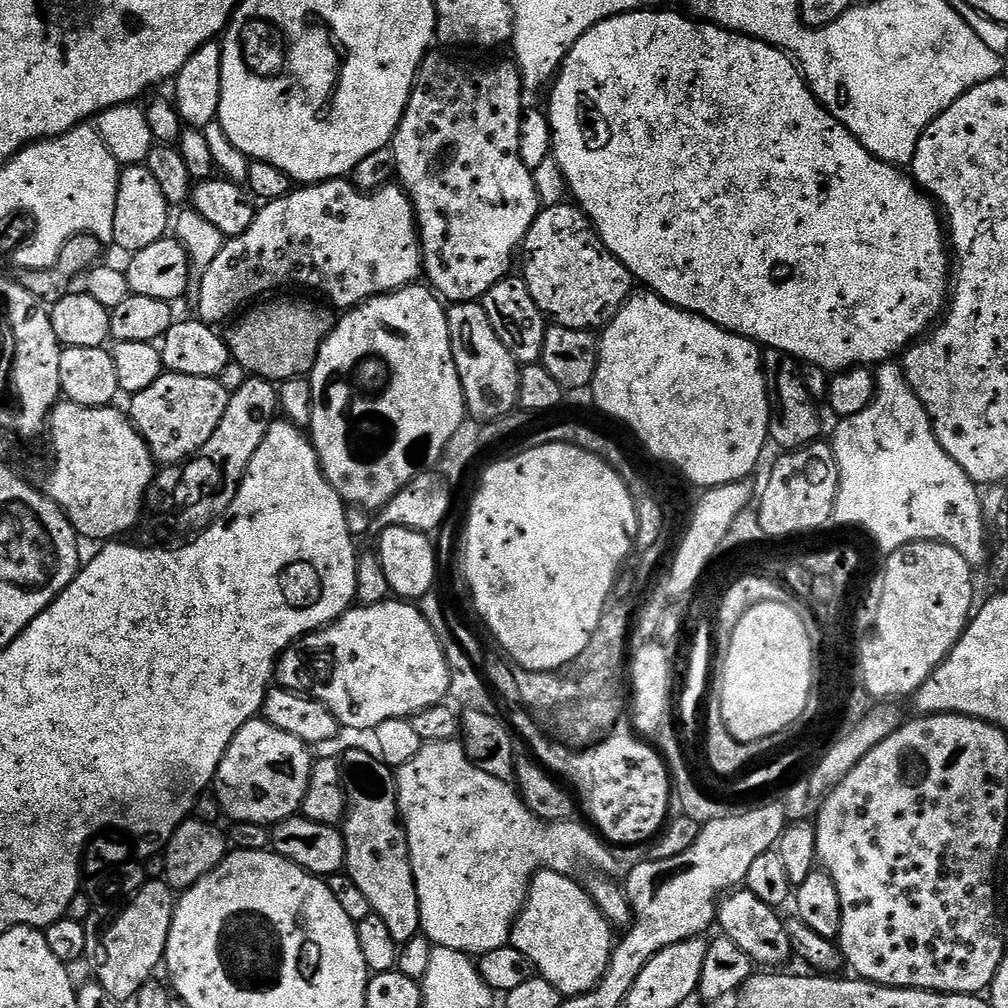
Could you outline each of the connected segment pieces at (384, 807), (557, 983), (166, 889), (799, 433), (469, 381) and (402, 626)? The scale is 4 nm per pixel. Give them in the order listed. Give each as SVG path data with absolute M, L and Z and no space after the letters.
M352 748L342 759L346 815L342 821L346 874L366 894L373 913L386 922L397 946L421 935L420 903L414 882L408 835L400 819L400 801L396 799L393 769L385 766L371 751Z
M541 870L532 878L524 908L512 927L510 944L511 947L522 950L522 954L526 954L533 969L543 980L550 982L550 986L559 990L561 997L571 998L582 996L591 988L595 988L597 982L606 974L614 947L612 932L614 933L613 925L600 913L579 879Z
M149 880L143 883L138 896L112 923L98 940L98 914L92 913L84 921L87 930L87 963L95 974L95 981L115 1001L126 1004L133 1001L138 990L154 975L154 970L163 963L166 942L173 922L176 907L175 891L166 880Z
M764 348L762 359L768 391L768 405L772 411L768 427L771 443L777 444L780 450L804 448L808 444L817 443L821 439L820 416L816 413L818 404L806 390L806 382L802 382L801 361L773 348Z
M483 303L452 304L447 309L448 329L458 378L464 391L464 406L469 417L489 422L510 415L518 404L521 365L502 346L502 338L494 334Z
M389 598L374 606L353 606L327 628L297 640L280 655L274 680L281 688L322 702L334 714L341 729L371 733L382 722L390 722L390 718L411 718L415 712L445 703L450 670L438 634L434 634L419 607L399 598Z

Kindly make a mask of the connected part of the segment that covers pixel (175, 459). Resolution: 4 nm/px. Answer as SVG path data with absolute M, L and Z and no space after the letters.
M165 371L154 382L154 386L131 393L129 400L132 401L126 407L126 412L136 431L148 443L153 461L161 465L179 466L191 461L193 456L200 453L202 446L210 442L214 430L218 430L218 422L222 422L226 414L229 395L215 376Z

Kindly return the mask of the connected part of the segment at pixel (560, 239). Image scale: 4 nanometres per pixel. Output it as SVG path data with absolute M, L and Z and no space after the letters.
M563 202L558 205L550 206L549 208L541 207L539 214L536 216L536 220L530 226L530 230L526 234L522 248L523 251L528 251L524 256L524 272L522 271L522 278L528 284L528 289L534 298L534 302L538 302L540 311L544 313L545 317L547 317L552 324L561 324L567 328L603 329L620 313L621 306L626 303L629 296L633 295L634 288L632 288L632 284L634 285L634 278L628 273L628 268L617 256L610 254L610 250L602 243L600 235L596 232L596 229L593 228L591 222L589 222L588 215L575 203Z

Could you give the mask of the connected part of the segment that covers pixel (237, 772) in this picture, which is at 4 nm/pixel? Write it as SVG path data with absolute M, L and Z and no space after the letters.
M263 718L246 722L234 734L216 771L214 792L232 822L250 822L275 826L297 815L304 803L314 763L309 745L294 734L270 726Z

